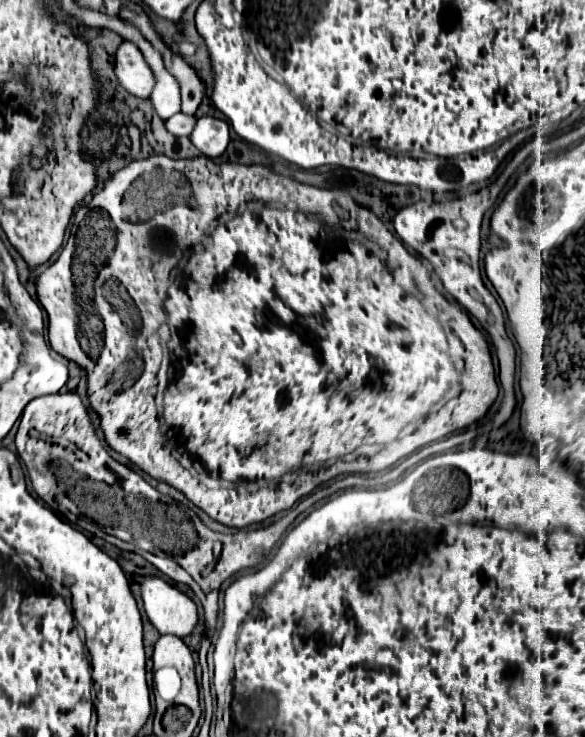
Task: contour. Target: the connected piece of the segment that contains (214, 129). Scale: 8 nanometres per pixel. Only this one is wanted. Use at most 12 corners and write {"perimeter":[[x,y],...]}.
{"perimeter":[[198,118],[190,142],[208,158],[224,154],[230,128],[220,118]]}

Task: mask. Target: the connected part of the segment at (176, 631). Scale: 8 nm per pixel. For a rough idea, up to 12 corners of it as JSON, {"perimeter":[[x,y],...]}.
{"perimeter":[[162,578],[140,592],[160,634],[184,638],[198,620],[196,604]]}

